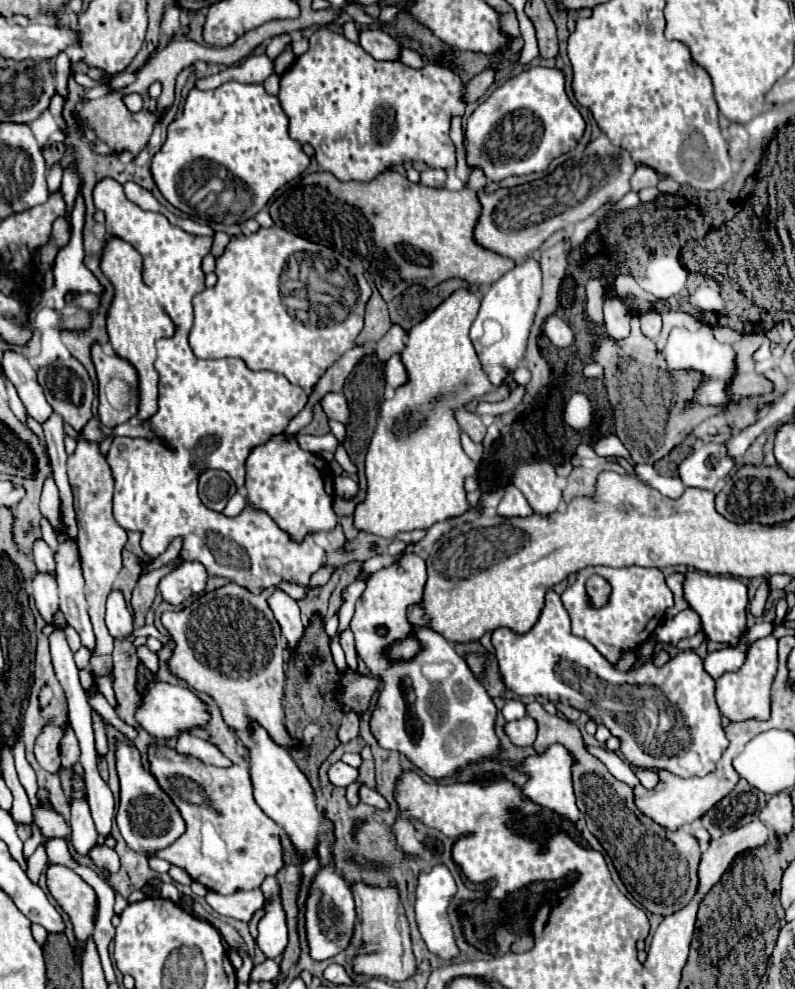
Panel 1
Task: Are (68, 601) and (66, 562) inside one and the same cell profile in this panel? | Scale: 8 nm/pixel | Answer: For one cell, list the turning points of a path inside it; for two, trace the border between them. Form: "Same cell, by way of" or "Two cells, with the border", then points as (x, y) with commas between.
Same cell, by way of (67, 582)

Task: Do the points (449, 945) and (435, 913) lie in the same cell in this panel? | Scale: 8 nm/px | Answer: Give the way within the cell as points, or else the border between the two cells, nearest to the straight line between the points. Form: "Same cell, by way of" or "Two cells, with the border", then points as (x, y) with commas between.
Same cell, by way of (430, 931)

